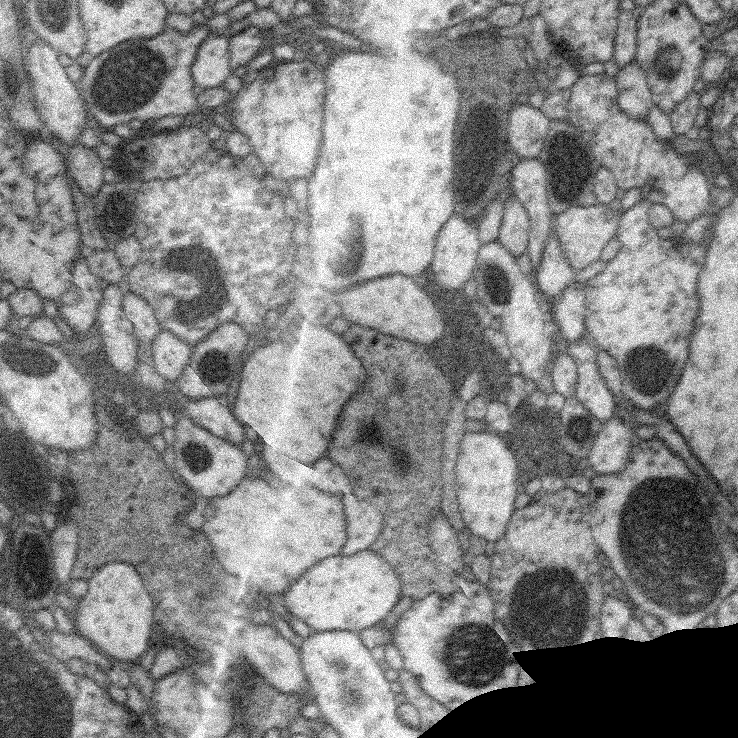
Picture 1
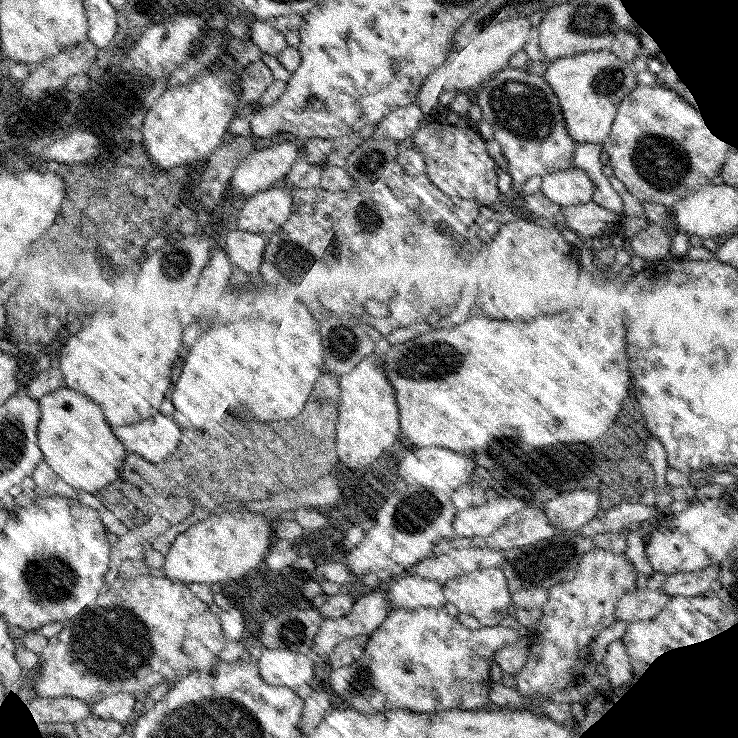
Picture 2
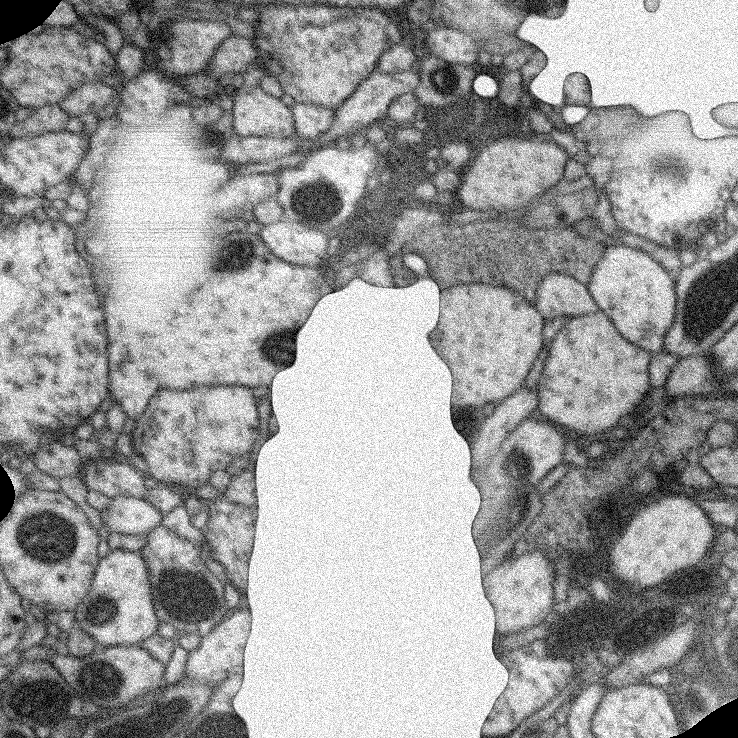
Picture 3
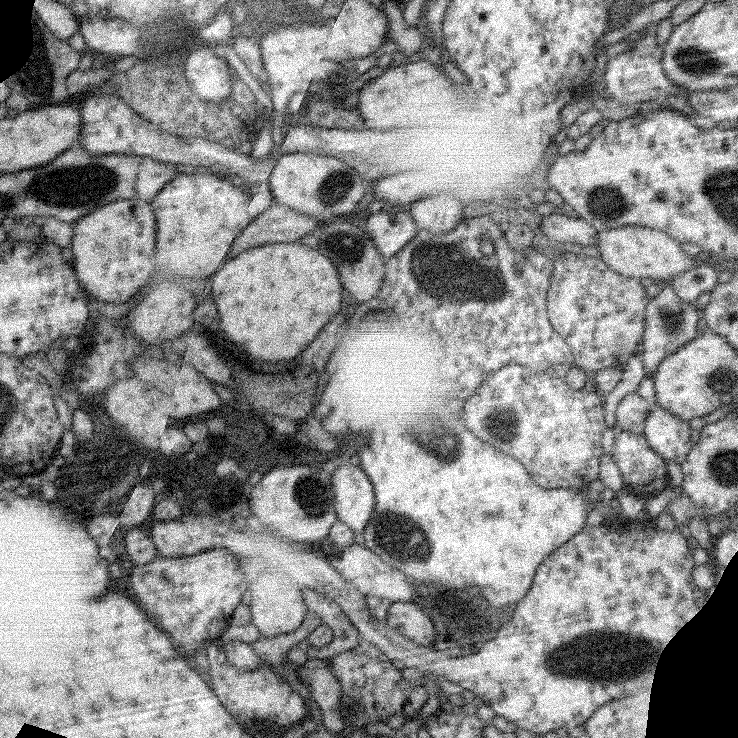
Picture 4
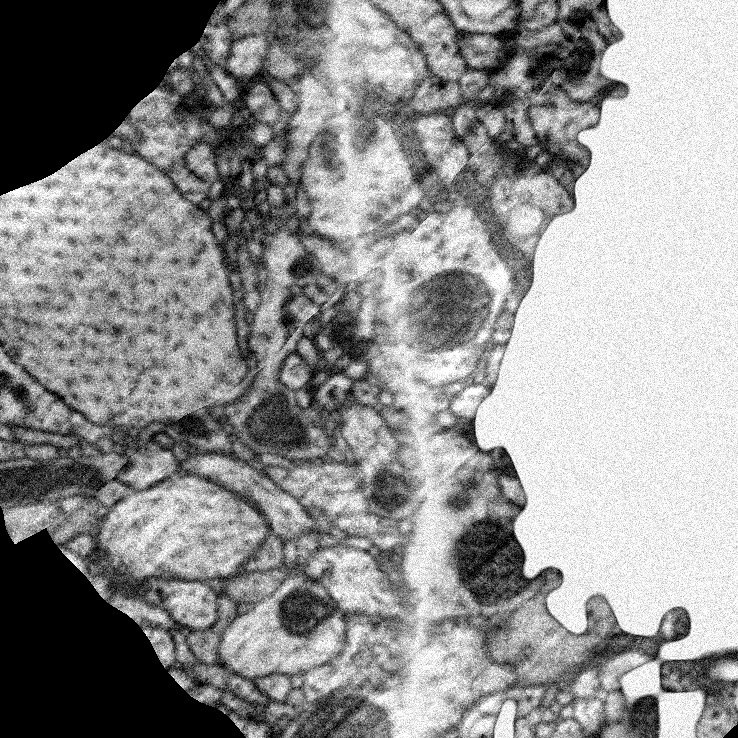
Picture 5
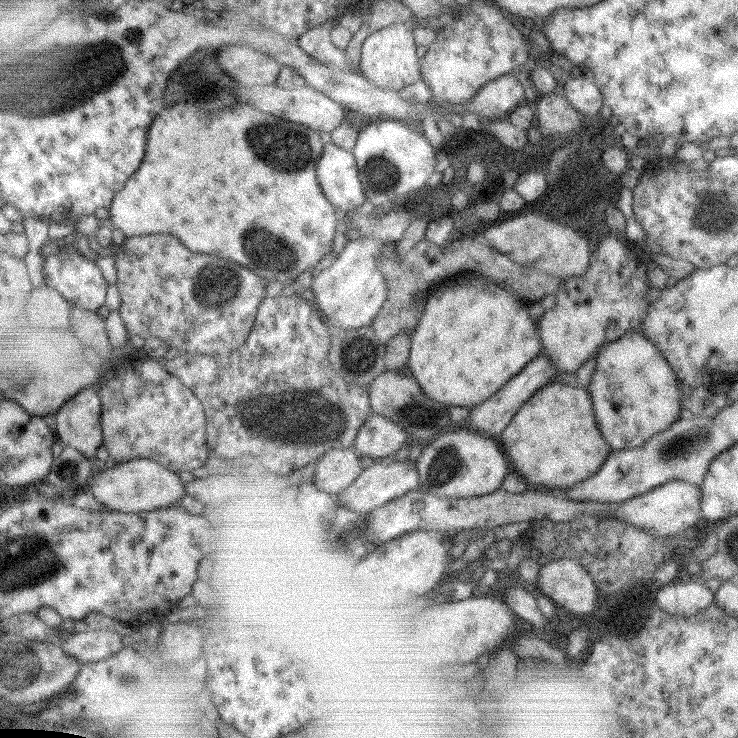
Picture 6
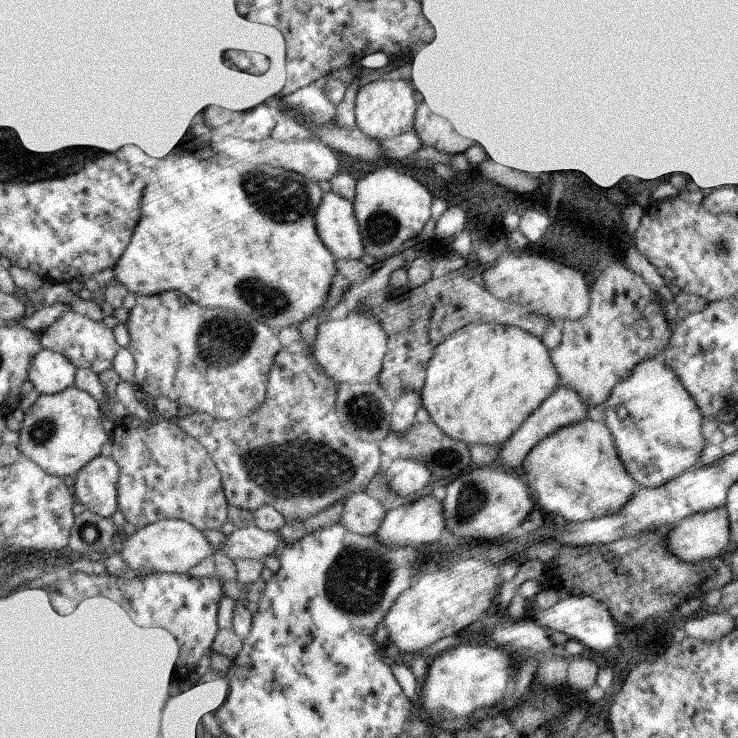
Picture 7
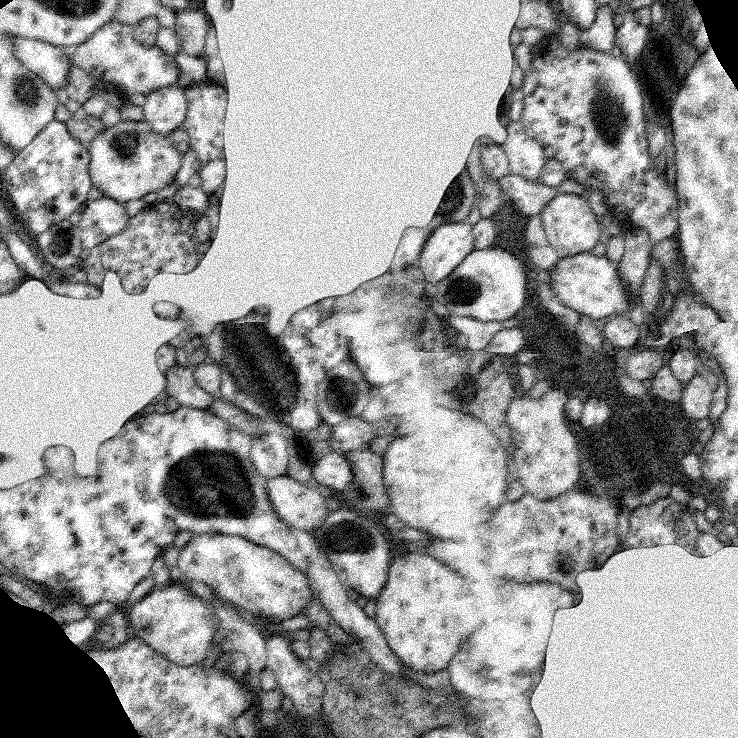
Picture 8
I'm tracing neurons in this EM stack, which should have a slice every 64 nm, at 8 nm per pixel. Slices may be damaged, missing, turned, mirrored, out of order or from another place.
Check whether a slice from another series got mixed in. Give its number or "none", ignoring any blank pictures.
5

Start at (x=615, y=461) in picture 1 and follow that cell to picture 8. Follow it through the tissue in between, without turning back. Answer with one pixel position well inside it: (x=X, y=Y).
(x=696, y=398)

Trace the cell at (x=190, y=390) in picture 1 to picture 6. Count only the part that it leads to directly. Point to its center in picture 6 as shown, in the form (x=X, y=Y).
(x=378, y=438)

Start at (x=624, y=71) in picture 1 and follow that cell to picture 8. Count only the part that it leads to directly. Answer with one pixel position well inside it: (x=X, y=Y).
(x=578, y=5)

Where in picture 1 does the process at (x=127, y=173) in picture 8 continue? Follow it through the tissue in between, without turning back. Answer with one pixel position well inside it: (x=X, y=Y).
(x=113, y=10)

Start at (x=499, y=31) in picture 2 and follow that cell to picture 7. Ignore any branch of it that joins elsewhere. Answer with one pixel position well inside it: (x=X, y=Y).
(x=170, y=545)

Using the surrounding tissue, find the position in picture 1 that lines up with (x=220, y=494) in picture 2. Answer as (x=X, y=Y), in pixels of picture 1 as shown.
(x=426, y=462)

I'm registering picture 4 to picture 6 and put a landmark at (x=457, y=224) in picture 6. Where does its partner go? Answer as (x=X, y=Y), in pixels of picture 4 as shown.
(x=256, y=424)

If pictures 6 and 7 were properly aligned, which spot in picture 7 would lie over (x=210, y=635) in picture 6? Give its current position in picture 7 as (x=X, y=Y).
(x=238, y=689)

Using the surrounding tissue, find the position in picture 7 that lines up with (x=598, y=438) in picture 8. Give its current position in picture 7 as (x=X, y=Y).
(x=553, y=237)

